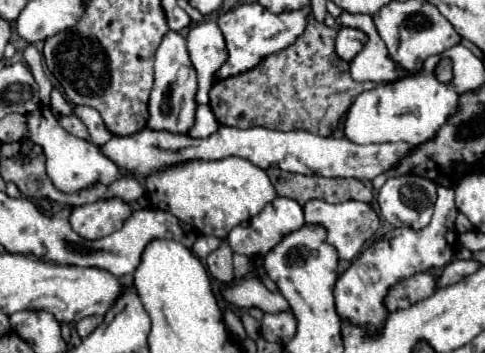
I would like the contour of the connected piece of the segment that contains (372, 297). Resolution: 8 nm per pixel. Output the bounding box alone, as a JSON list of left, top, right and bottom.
[335,187,459,331]

